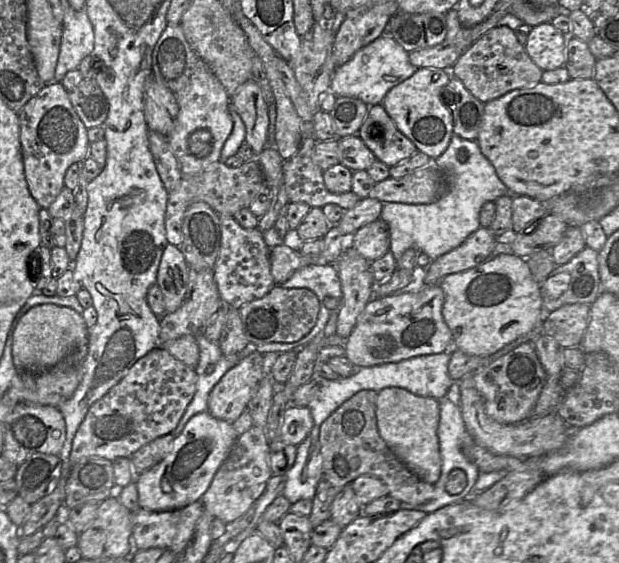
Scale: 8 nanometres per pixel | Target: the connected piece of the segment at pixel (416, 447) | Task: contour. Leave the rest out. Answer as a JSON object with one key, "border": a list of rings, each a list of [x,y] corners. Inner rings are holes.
{"border":[[[399,387],[385,388],[377,393],[376,418],[381,438],[399,460],[421,480],[436,483],[441,474],[438,400],[417,396]]]}

